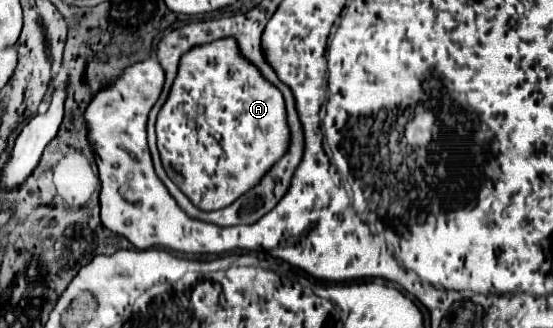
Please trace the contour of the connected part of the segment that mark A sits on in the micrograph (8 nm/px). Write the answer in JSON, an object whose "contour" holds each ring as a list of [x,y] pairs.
{"contour":[[[235,37],[195,45],[181,57],[169,97],[157,115],[157,147],[163,165],[171,167],[167,173],[175,177],[173,171],[177,171],[183,177],[181,191],[195,207],[201,211],[229,207],[233,199],[239,199],[249,189],[253,189],[263,179],[263,175],[267,175],[267,171],[285,155],[285,149],[291,143],[289,137],[291,133],[281,91],[269,83],[261,71],[241,53]]]}

